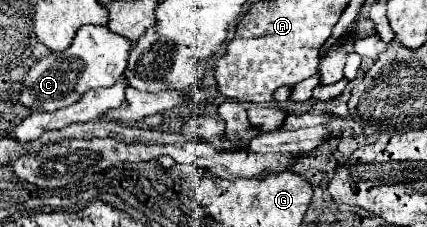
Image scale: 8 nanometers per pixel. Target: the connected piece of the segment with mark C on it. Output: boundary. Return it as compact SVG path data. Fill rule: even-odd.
M83 25L73 43L59 53L49 53L45 59L37 61L23 79L23 91L19 93L19 103L31 109L55 111L67 107L87 91L97 87L113 85L127 67L127 57L131 51L131 41L125 35L113 33L107 25Z

